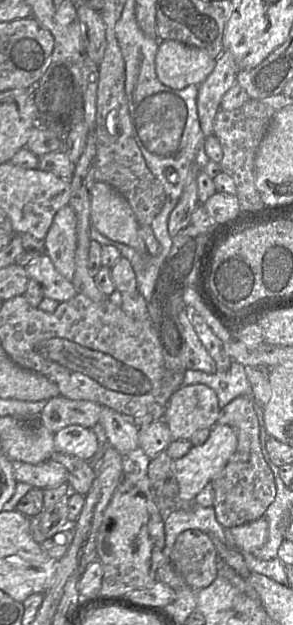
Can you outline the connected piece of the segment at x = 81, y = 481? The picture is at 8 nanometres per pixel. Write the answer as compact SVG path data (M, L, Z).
M54 452L51 461L63 465L68 473L68 484L72 491L86 495L95 479L95 468L88 460L74 455Z

